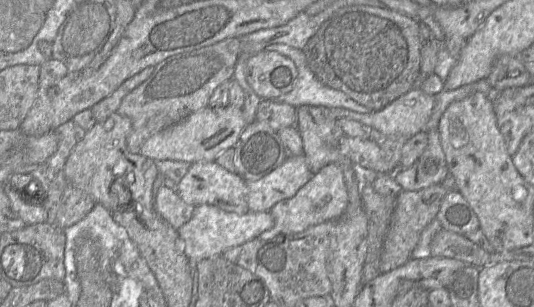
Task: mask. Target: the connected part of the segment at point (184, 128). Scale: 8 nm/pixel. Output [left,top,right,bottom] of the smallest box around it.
[140,104,246,164]

